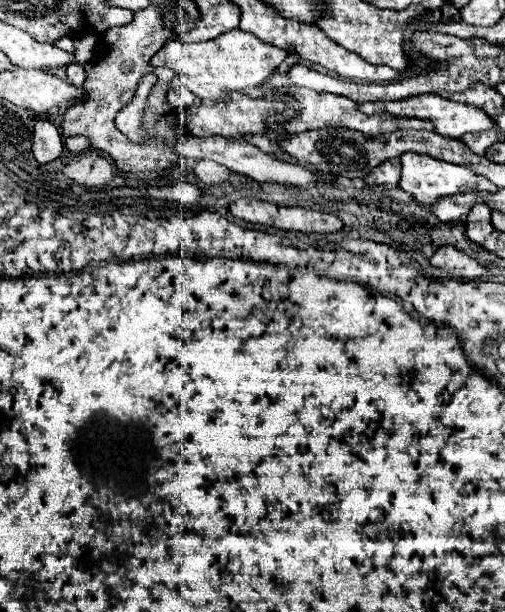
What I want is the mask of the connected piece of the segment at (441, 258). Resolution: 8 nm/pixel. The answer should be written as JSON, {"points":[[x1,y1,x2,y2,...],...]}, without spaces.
{"points":[[440,246,434,252,434,256,430,258,430,264,446,270,450,276,466,278,466,280,474,280,474,278,480,278,486,274,486,268,478,260,466,256,464,252,456,250,454,246]]}

